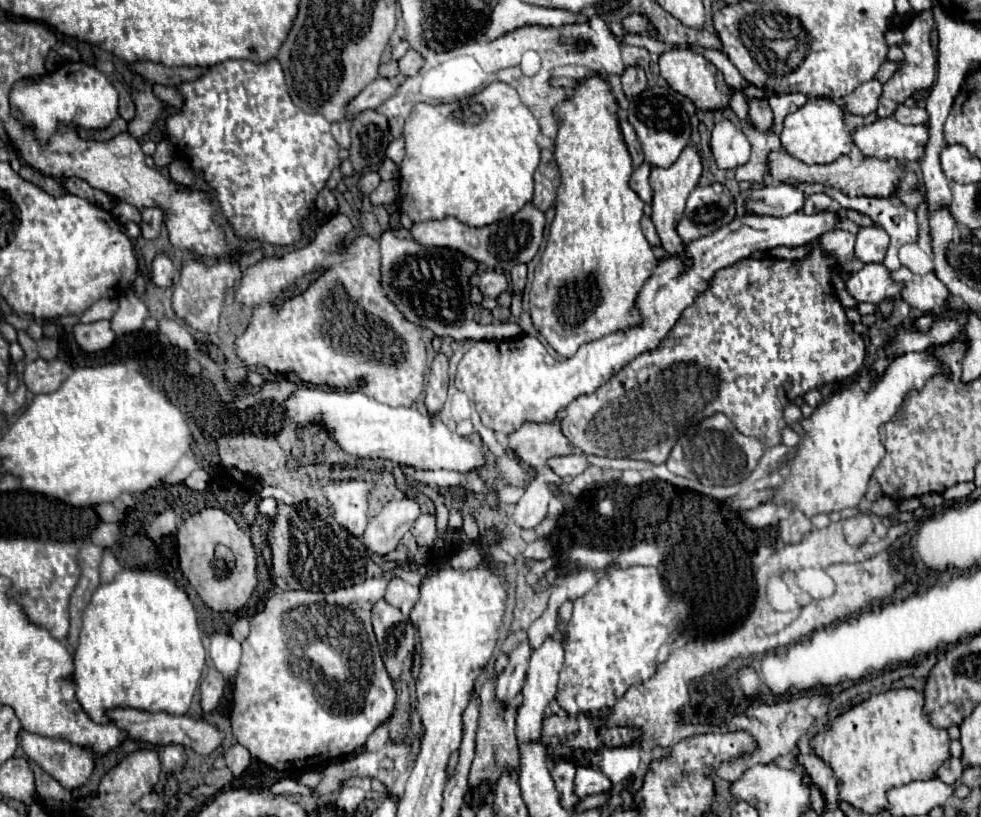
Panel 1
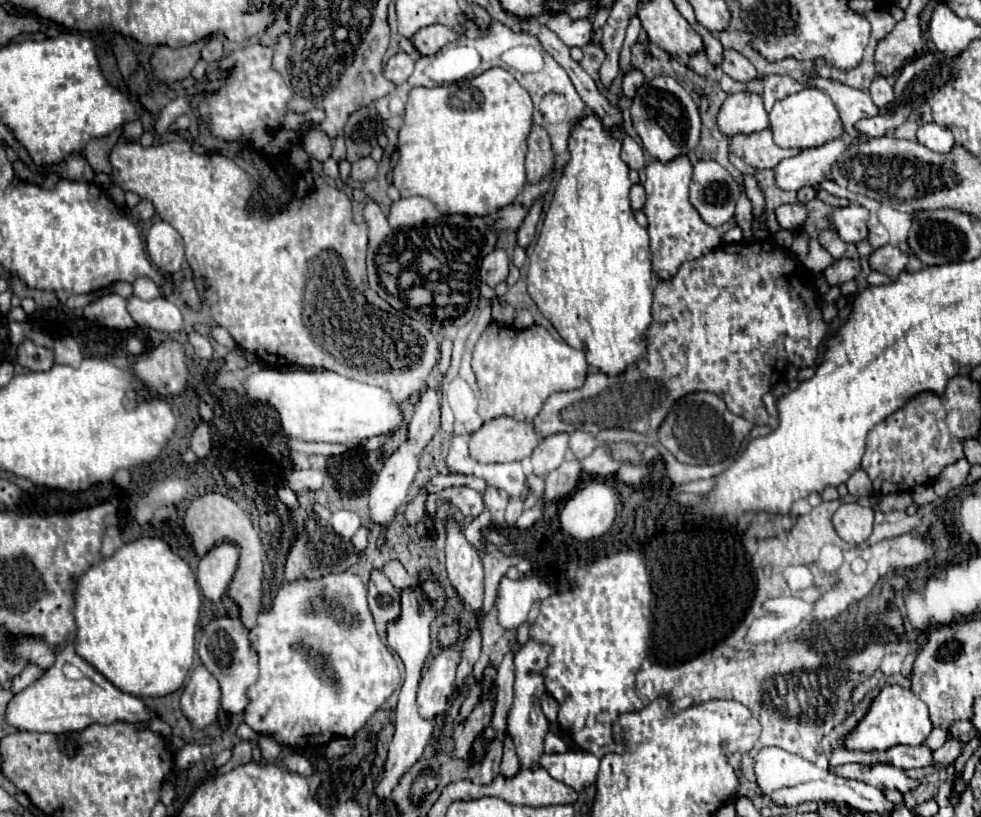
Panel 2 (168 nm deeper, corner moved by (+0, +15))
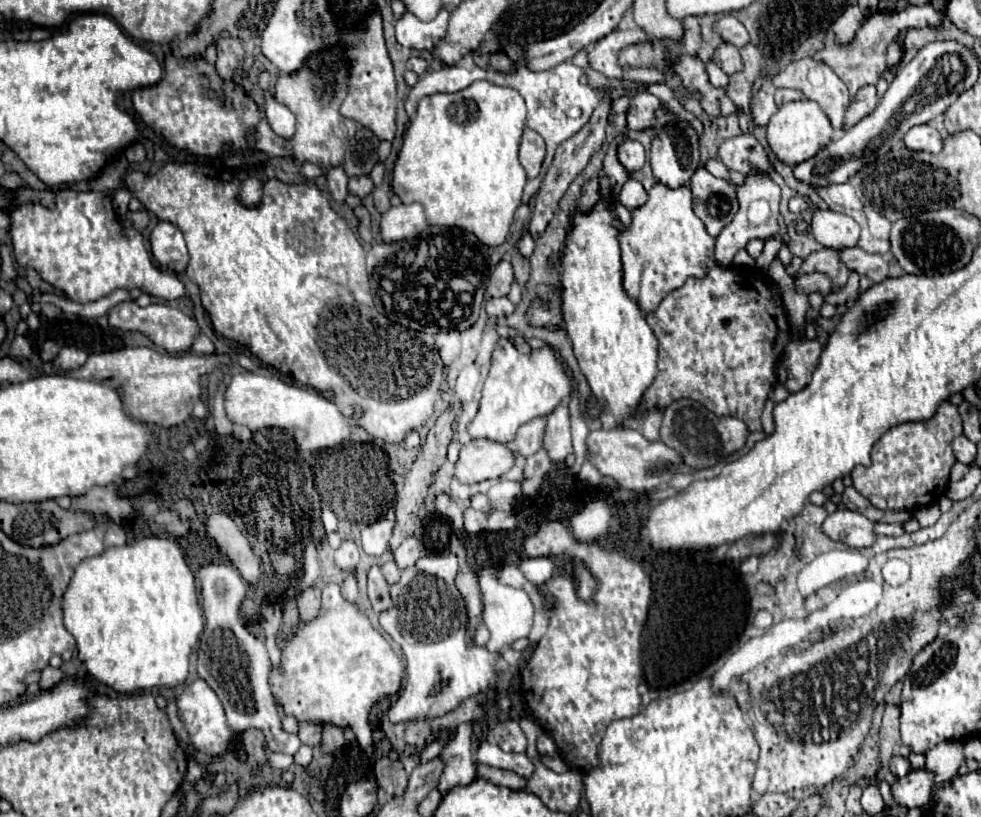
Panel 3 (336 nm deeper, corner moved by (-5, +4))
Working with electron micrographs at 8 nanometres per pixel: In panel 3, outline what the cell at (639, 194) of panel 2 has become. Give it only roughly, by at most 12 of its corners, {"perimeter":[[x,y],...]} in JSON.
{"perimeter":[[628,178],[618,200],[628,210],[646,202],[646,190]]}

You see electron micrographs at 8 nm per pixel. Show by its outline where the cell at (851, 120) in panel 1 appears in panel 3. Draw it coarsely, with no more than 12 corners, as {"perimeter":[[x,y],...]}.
{"perimeter":[[932,4],[878,10],[854,42],[836,46],[828,30],[814,58],[854,96],[886,70],[886,48],[900,30],[940,28]]}

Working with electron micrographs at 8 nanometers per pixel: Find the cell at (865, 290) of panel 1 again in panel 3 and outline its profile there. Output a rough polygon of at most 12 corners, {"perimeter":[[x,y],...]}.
{"perimeter":[[820,272],[794,278],[794,288],[804,294],[830,292],[828,276]]}

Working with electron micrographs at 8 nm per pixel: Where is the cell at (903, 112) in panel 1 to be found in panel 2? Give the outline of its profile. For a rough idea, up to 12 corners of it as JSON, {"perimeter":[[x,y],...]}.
{"perimeter":[[883,77],[871,83],[869,95],[879,109],[895,101],[893,87]]}

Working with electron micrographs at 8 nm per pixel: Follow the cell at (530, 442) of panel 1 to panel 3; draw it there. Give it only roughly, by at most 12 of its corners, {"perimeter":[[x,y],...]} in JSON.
{"perimeter":[[492,440],[462,446],[454,464],[460,484],[500,478],[516,454]]}

